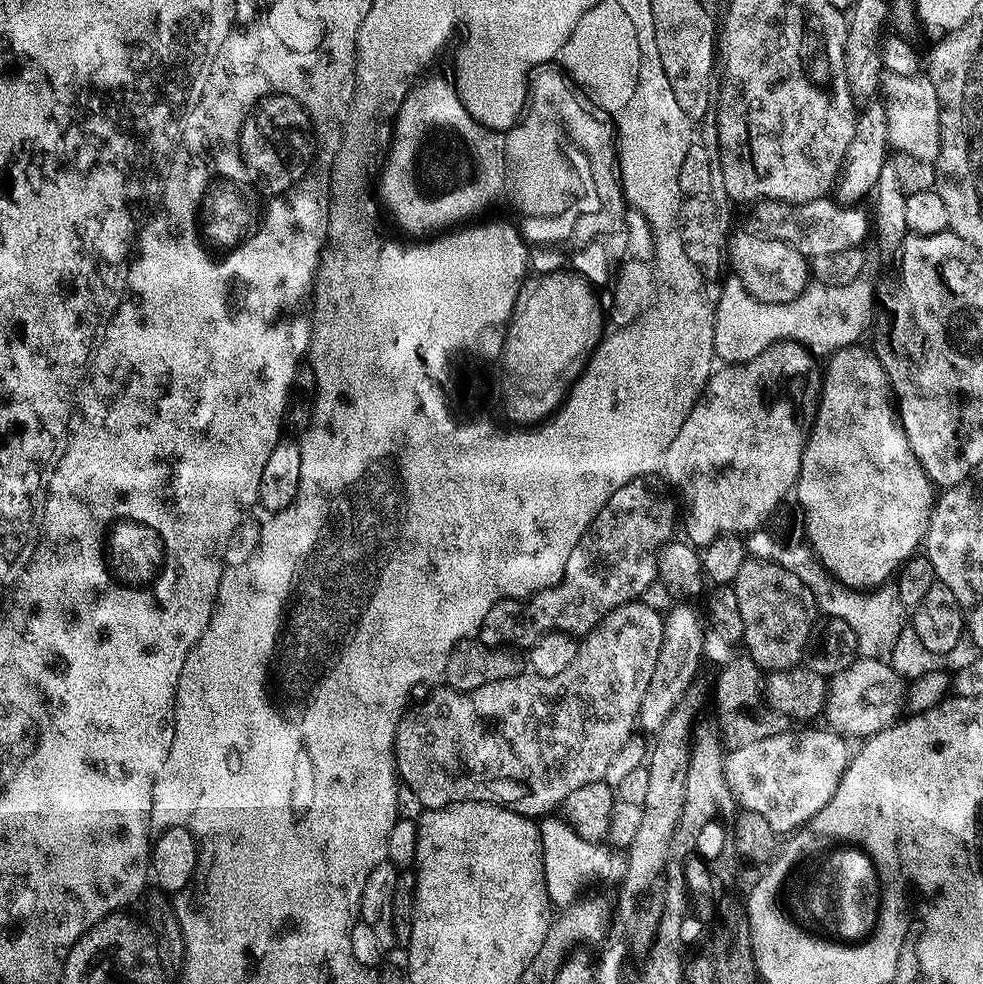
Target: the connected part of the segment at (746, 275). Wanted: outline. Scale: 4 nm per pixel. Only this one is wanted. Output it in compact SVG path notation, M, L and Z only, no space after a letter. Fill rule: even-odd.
M751 230L731 233L726 245L726 260L732 263L731 275L736 276L758 302L788 302L804 292L804 287L810 283L810 264L802 253L786 242L759 236Z

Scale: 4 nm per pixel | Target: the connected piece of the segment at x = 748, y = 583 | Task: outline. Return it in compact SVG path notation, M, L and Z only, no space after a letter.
M747 557L732 583L742 615L745 651L762 670L768 672L795 667L803 659L805 644L818 618L815 590L813 592L796 573L782 565L765 557Z

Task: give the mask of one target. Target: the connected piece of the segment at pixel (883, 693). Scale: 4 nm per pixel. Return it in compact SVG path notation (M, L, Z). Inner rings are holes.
M858 658L828 680L828 697L822 713L827 727L852 742L876 736L897 721L896 711L906 698L906 681L887 660Z

